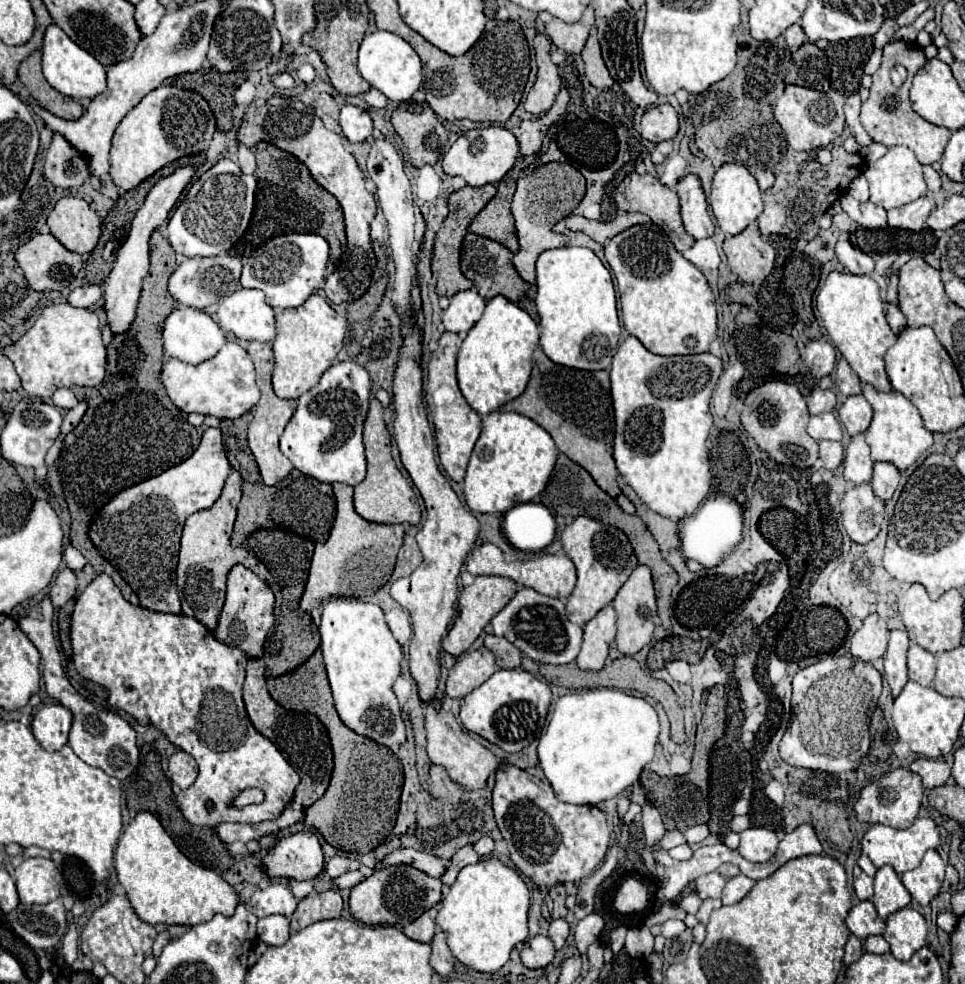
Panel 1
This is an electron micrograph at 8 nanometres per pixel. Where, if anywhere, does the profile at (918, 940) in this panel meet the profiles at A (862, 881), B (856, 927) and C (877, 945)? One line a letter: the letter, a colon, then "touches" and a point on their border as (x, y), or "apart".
A: apart
B: touches (885, 927)
C: touches (887, 942)

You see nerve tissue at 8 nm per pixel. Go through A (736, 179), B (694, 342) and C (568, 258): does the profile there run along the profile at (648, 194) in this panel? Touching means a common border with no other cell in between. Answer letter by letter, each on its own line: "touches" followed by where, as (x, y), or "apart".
A: apart
B: touches (666, 234)
C: apart

